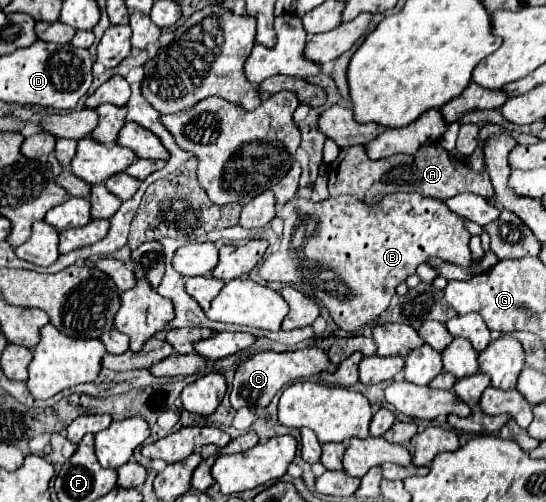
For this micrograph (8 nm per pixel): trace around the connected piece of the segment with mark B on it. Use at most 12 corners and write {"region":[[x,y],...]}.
{"region":[[416,192],[282,206],[260,266],[356,332],[432,256],[487,265]]}

